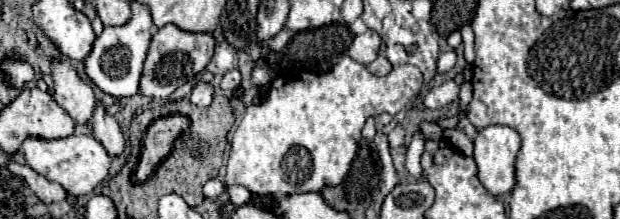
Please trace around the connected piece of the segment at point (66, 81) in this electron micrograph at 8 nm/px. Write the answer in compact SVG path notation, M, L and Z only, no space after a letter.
M49 58L49 62L51 62L55 100L79 124L89 124L89 118L93 114L93 106L97 104L91 86L79 78L77 70L67 60Z

